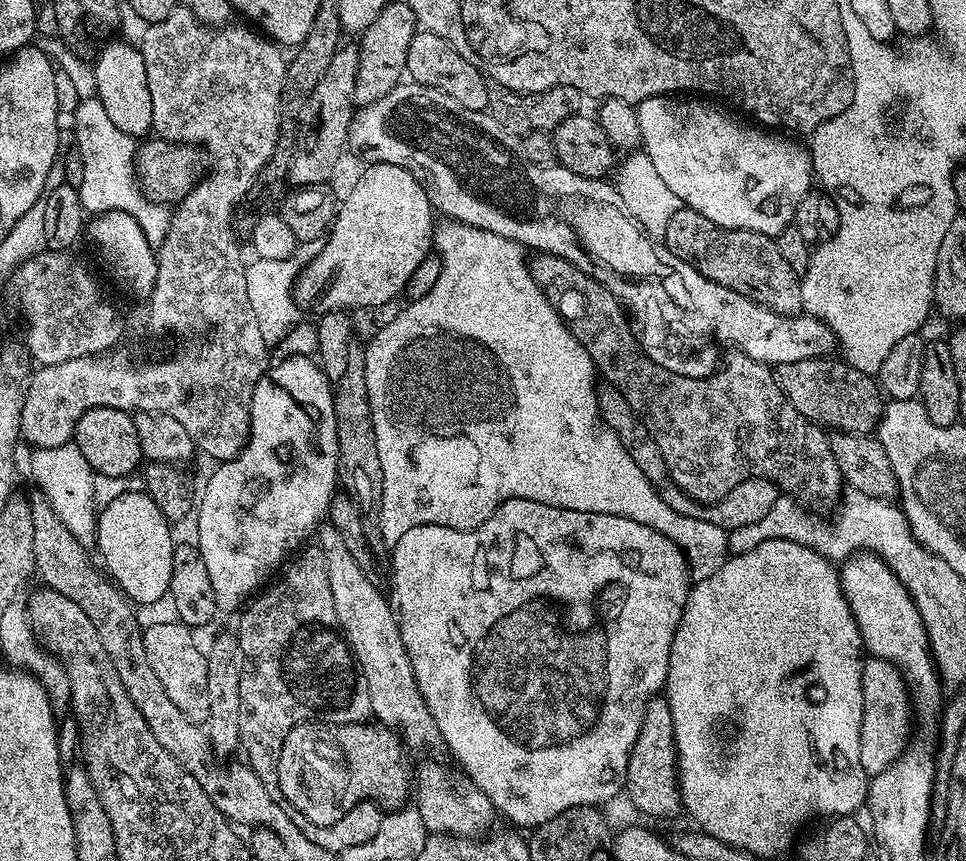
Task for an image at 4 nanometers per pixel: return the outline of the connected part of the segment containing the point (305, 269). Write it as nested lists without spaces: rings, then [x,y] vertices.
[[[368,164],[356,180],[348,197],[339,205],[336,221],[326,239],[319,245],[320,253],[300,269],[292,296],[301,313],[316,312],[317,317],[328,312],[342,312],[352,308],[380,308],[396,295],[403,293],[410,282],[410,274],[418,270],[422,258],[434,248],[434,209],[423,186],[402,166],[393,164]]]

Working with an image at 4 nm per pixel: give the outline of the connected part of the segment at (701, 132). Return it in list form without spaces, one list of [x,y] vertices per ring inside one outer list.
[[[669,94],[651,96],[635,105],[638,126],[642,126],[643,155],[654,162],[654,170],[658,170],[662,182],[666,182],[666,186],[670,186],[670,190],[678,194],[683,207],[698,210],[698,214],[706,214],[706,218],[710,218],[710,222],[718,222],[718,226],[750,230],[776,238],[785,227],[795,221],[802,198],[813,191],[811,151],[805,145],[803,148],[802,145],[795,144],[792,141],[795,139],[773,134],[751,123],[743,124],[730,113],[723,112],[720,108],[711,108],[700,100],[703,99],[681,98],[679,95]]]

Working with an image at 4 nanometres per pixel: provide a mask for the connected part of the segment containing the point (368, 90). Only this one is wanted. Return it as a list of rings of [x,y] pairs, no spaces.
[[[389,2],[370,22],[370,26],[359,37],[360,66],[358,78],[354,82],[353,105],[357,109],[364,109],[368,104],[378,102],[390,90],[394,90],[405,79],[408,67],[406,66],[406,54],[410,54],[410,42],[418,31],[416,15],[410,10],[407,2]]]

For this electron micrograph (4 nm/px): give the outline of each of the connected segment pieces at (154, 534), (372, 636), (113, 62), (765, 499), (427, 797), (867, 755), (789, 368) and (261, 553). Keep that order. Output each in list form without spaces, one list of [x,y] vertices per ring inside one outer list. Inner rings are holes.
[[[130,490],[124,495],[120,495],[118,498],[114,499],[101,507],[99,514],[97,515],[97,531],[96,531],[96,550],[99,550],[103,560],[105,561],[103,567],[105,571],[109,574],[109,577],[113,580],[113,583],[128,597],[131,603],[141,606],[140,604],[154,604],[160,599],[165,599],[169,590],[171,571],[173,570],[173,550],[176,547],[176,541],[172,538],[172,528],[171,523],[165,518],[162,512],[159,510],[157,504],[148,494],[142,490]]]
[[[331,526],[321,527],[318,532],[318,547],[324,551],[326,558],[330,594],[334,598],[340,631],[344,633],[344,639],[352,648],[352,655],[364,675],[373,717],[383,727],[393,729],[409,753],[424,752],[435,744],[439,745],[440,731],[418,690],[414,666],[402,642],[398,616],[389,597],[387,600],[380,596],[379,590],[372,585],[373,577],[364,572],[358,562],[354,562],[338,530]]]
[[[123,38],[112,40],[94,61],[97,78],[96,98],[106,106],[106,115],[118,130],[137,138],[144,138],[152,132],[154,105],[150,102],[150,86],[146,82],[146,62],[139,47],[128,44]]]
[[[601,383],[596,389],[596,401],[601,418],[610,430],[616,432],[616,437],[622,442],[626,454],[630,454],[630,458],[634,458],[634,466],[638,466],[638,470],[642,470],[642,474],[646,474],[647,481],[657,491],[658,497],[662,498],[663,502],[666,502],[666,505],[670,506],[672,510],[676,510],[678,514],[689,515],[692,518],[712,522],[716,526],[731,530],[738,526],[751,526],[753,522],[760,521],[782,494],[773,480],[753,478],[734,486],[734,490],[730,490],[730,494],[726,494],[717,504],[700,504],[696,500],[691,500],[676,485],[674,478],[670,478],[670,470],[666,466],[666,458],[662,458],[662,450],[658,446],[658,442],[654,442],[650,430],[646,430],[640,416],[630,406],[630,402],[626,402],[626,398],[622,398],[620,391],[610,383]]]
[[[436,760],[422,765],[414,774],[414,807],[418,814],[422,814],[422,822],[429,834],[483,837],[493,827],[492,819],[497,819],[498,813],[492,807],[490,798],[479,792],[471,780],[459,779]]]
[[[869,655],[862,666],[862,730],[858,755],[862,770],[871,778],[882,774],[886,766],[904,755],[913,739],[914,707],[910,689],[903,673],[890,662]]]
[[[806,358],[802,362],[779,365],[775,374],[784,397],[807,420],[836,432],[859,436],[867,436],[879,429],[880,416],[885,406],[879,383],[873,377],[862,374],[862,370],[854,370],[854,366],[847,364],[843,358]]]
[[[288,356],[281,364],[273,363],[256,383],[252,395],[252,430],[248,442],[239,456],[223,461],[217,467],[220,469],[207,477],[212,484],[212,504],[198,504],[195,509],[194,543],[200,549],[202,562],[206,562],[210,586],[214,586],[216,607],[221,613],[232,612],[236,607],[239,609],[245,603],[244,596],[251,597],[265,583],[263,580],[289,559],[288,552],[295,553],[308,542],[303,540],[311,536],[313,539],[328,515],[332,497],[338,491],[338,430],[334,418],[334,388],[324,376],[324,369],[309,356]]]

